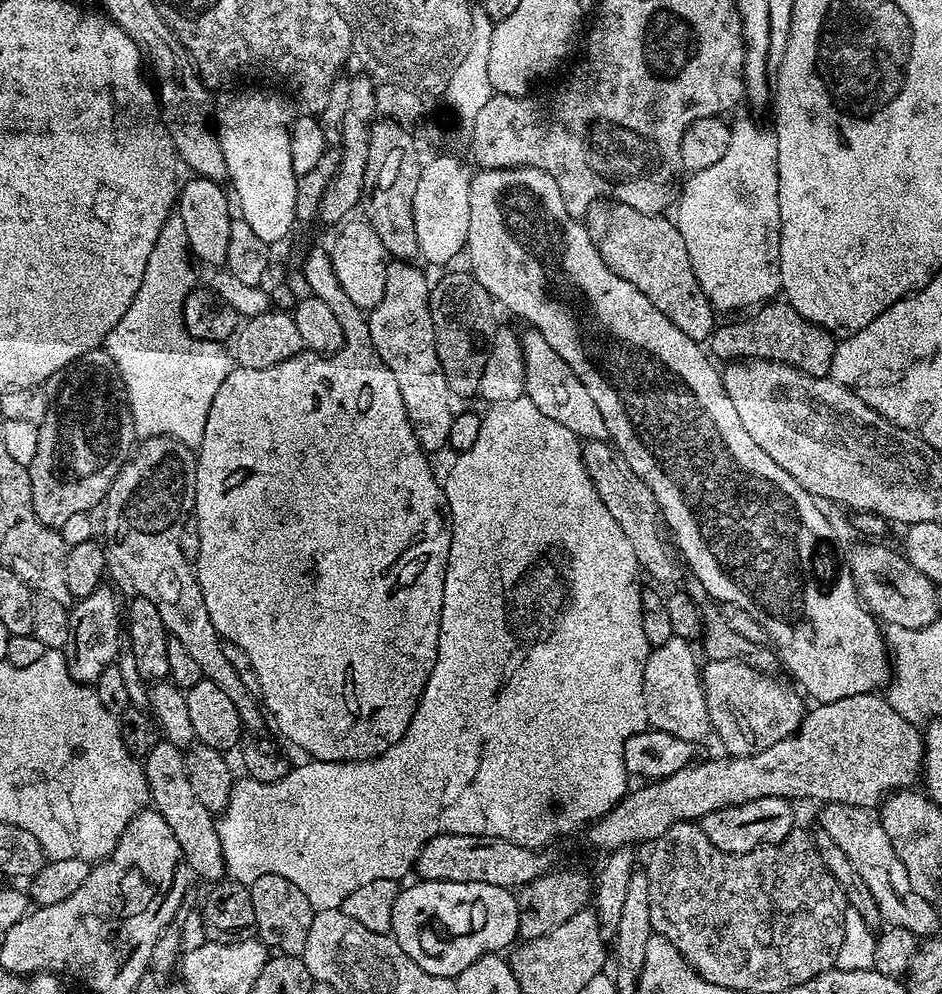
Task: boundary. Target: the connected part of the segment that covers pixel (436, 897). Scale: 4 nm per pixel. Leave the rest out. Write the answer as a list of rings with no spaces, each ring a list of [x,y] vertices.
[[[417,879],[415,883],[410,885],[409,888],[404,886],[400,889],[398,902],[394,902],[394,922],[392,923],[390,934],[396,939],[398,946],[402,946],[402,950],[406,955],[414,962],[418,962],[418,966],[422,966],[422,970],[426,974],[454,978],[458,974],[462,974],[462,970],[466,970],[466,966],[470,966],[470,962],[478,962],[478,958],[482,958],[483,956],[503,953],[517,943],[520,935],[520,931],[518,930],[518,906],[516,905],[515,895],[509,889],[502,886],[490,886],[486,882],[446,882],[445,880]]]

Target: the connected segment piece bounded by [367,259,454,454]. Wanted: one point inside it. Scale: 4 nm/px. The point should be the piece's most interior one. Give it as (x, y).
(401, 328)

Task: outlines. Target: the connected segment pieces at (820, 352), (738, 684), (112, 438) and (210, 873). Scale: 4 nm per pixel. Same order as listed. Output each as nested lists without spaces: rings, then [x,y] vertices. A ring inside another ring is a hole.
[[[776,298],[759,305],[745,316],[748,316],[745,320],[729,319],[732,320],[729,324],[721,323],[712,332],[710,352],[717,361],[773,360],[797,368],[806,376],[828,376],[831,373],[837,337],[817,324],[804,320],[792,304]]]
[[[733,659],[729,661],[708,660],[701,669],[704,697],[707,700],[707,716],[715,736],[728,748],[732,740],[728,728],[737,740],[734,754],[748,757],[750,754],[768,750],[774,743],[790,737],[800,728],[806,715],[801,693],[791,684],[776,679],[775,675],[754,670],[745,663]]]
[[[103,347],[82,354],[64,369],[59,380],[56,397],[55,394],[51,397],[48,412],[38,425],[40,433],[36,436],[36,453],[32,456],[32,464],[27,465],[34,512],[46,526],[57,530],[73,514],[91,513],[92,508],[99,509],[108,499],[110,486],[126,459],[124,440],[133,439],[134,436],[132,412],[128,408],[128,395],[120,371],[114,358],[110,358]]]
[[[161,739],[150,750],[150,754],[143,757],[144,781],[148,783],[150,804],[155,811],[166,818],[166,826],[174,830],[174,838],[178,838],[181,857],[204,880],[220,882],[225,879],[224,855],[222,842],[216,829],[217,821],[214,813],[202,806],[198,794],[194,794],[190,787],[190,778],[186,778],[186,762],[184,752],[168,740]]]

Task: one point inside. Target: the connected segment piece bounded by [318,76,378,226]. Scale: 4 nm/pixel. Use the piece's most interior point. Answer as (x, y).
(343, 195)

